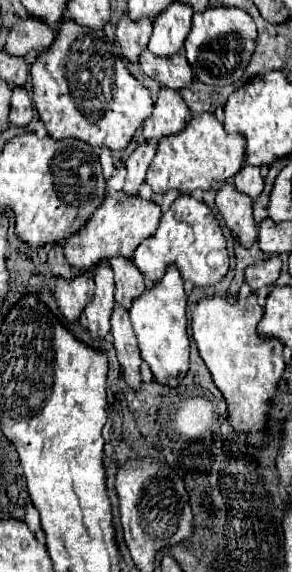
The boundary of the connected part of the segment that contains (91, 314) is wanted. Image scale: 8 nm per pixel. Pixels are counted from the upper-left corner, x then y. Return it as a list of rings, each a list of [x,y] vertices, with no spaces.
[[[100,261],[94,267],[94,283],[96,291],[88,301],[84,315],[90,333],[96,337],[106,337],[106,333],[110,331],[110,315],[114,307],[114,279],[112,269],[110,265],[106,265],[106,261]]]

